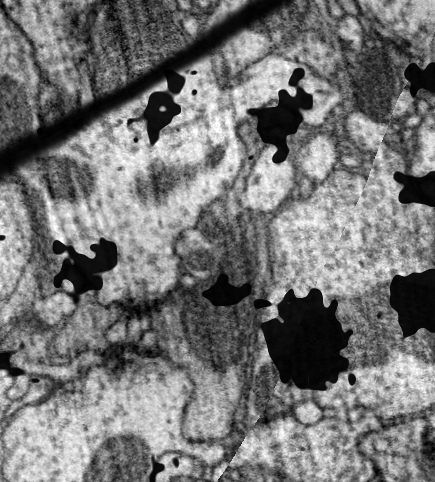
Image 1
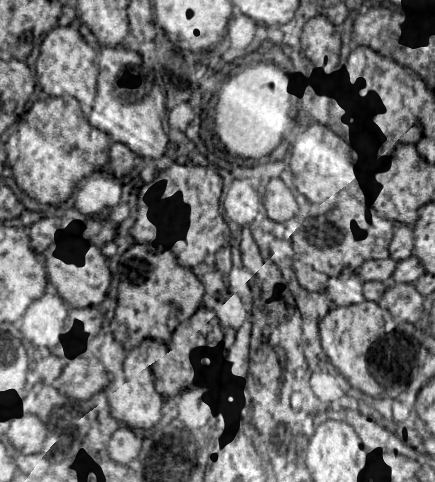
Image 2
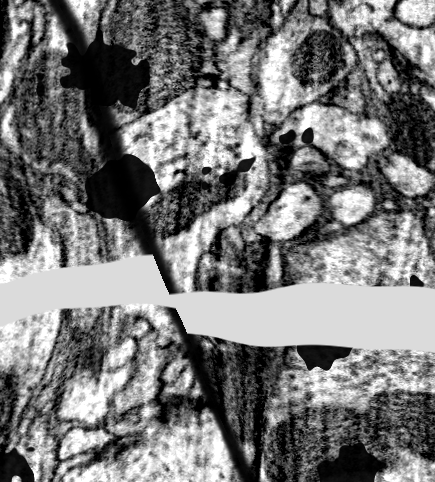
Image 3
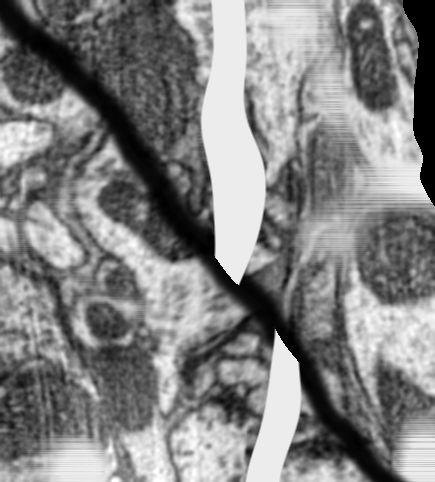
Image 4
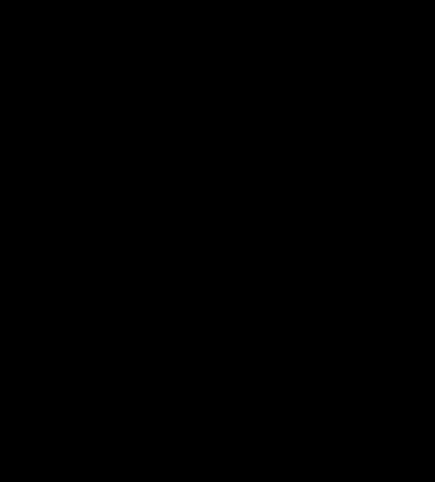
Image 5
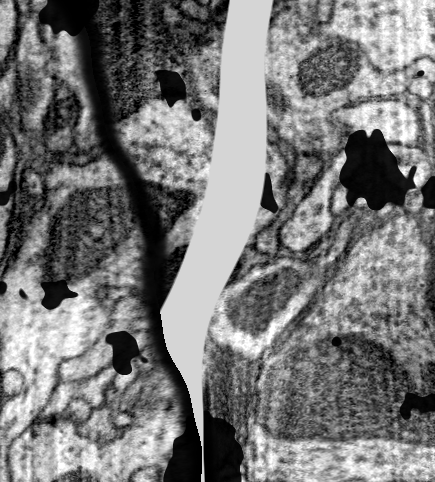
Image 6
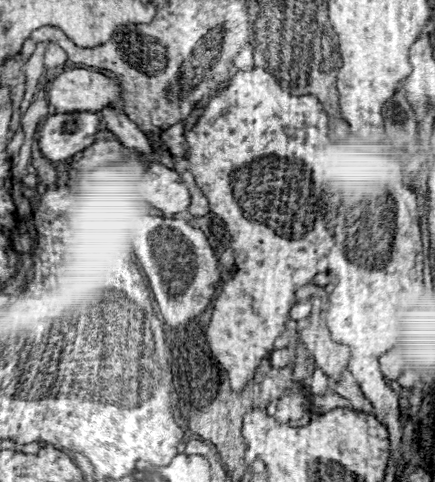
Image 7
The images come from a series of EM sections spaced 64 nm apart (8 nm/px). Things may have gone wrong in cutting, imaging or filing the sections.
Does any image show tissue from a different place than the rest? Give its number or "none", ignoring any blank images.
2

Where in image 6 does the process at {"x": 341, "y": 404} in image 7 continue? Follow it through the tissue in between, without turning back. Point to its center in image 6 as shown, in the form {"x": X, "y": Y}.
{"x": 78, "y": 412}

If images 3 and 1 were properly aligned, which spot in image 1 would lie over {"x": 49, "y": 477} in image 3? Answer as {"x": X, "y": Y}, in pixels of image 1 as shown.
{"x": 0, "y": 413}

